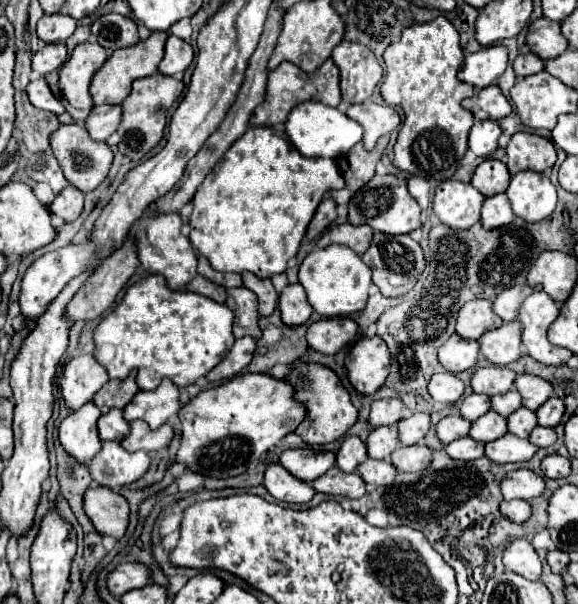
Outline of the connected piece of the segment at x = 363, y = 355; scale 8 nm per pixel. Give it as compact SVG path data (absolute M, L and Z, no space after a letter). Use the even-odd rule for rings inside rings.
M362 337L346 357L346 375L360 395L374 395L390 373L390 353L380 337Z

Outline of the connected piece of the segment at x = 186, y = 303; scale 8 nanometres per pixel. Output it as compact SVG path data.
M148 275L126 289L122 301L110 309L108 315L94 329L94 357L106 369L110 379L124 379L132 369L138 369L138 387L140 389L156 389L156 385L168 377L176 387L186 387L196 383L196 379L204 377L212 367L216 367L232 349L232 319L234 313L204 295L190 291L172 291L166 285L162 275Z

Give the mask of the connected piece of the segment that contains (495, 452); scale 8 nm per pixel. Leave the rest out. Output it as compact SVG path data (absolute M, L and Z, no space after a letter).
M506 433L504 437L486 443L486 457L494 463L516 463L516 461L528 461L538 451L536 445L530 443L530 439L514 437L512 433Z

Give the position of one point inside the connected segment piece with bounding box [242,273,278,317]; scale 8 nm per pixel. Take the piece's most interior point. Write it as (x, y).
(267, 297)

